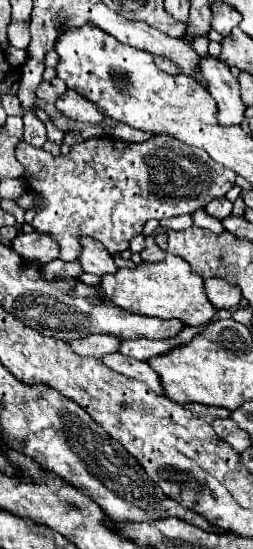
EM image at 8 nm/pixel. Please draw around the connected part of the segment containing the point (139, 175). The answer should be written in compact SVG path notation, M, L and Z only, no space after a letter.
M156 134L146 142L124 142L114 136L90 138L70 148L66 156L52 156L42 148L20 142L16 158L26 166L26 186L38 196L38 212L32 226L52 236L60 246L60 260L74 262L80 254L78 236L86 234L102 242L110 254L128 248L132 236L142 232L146 220L194 214L212 198L224 196L236 174L210 160L204 150L186 146L168 134Z

